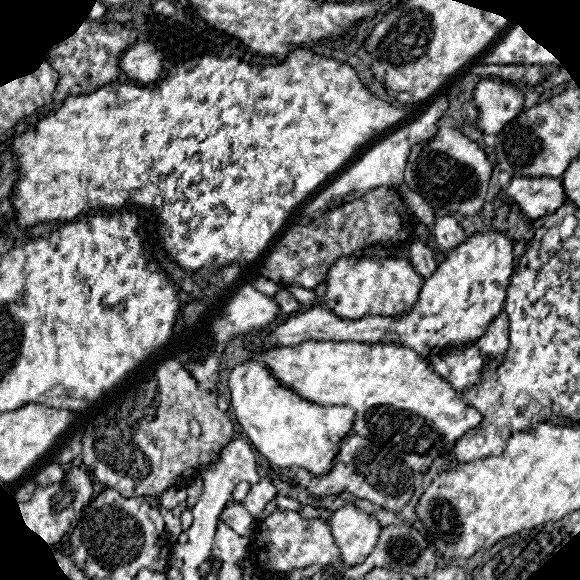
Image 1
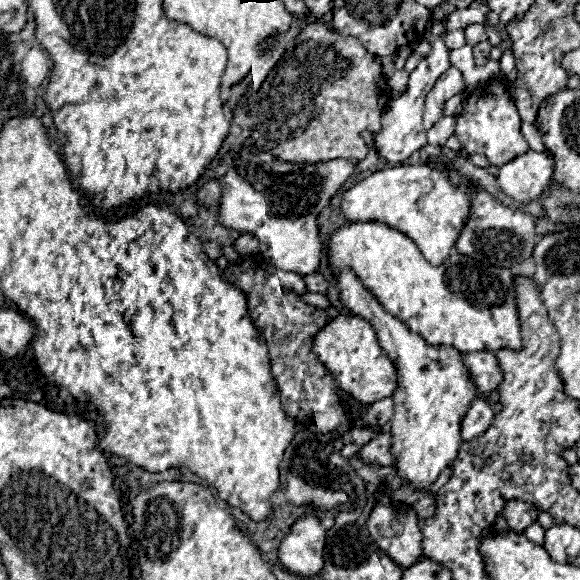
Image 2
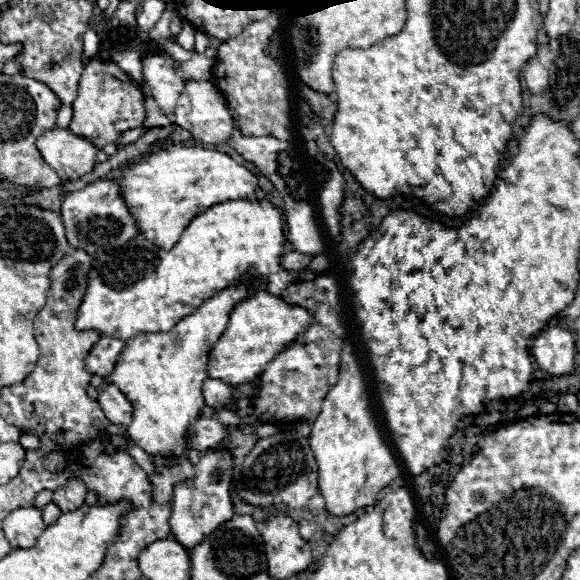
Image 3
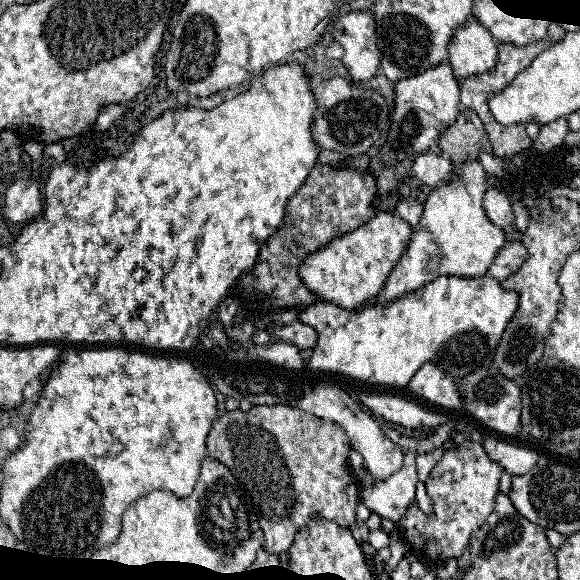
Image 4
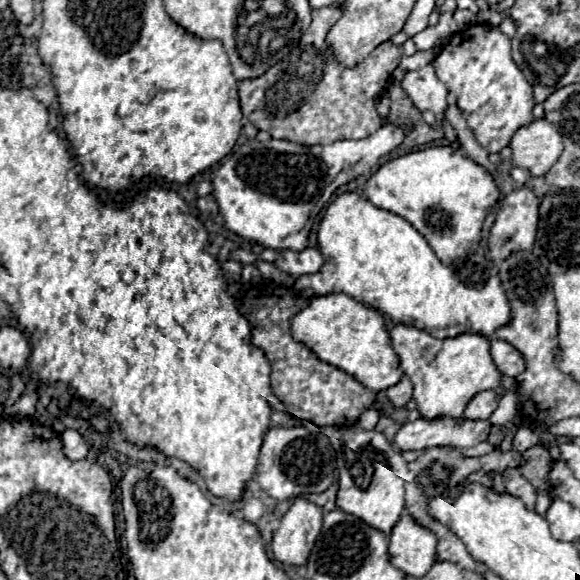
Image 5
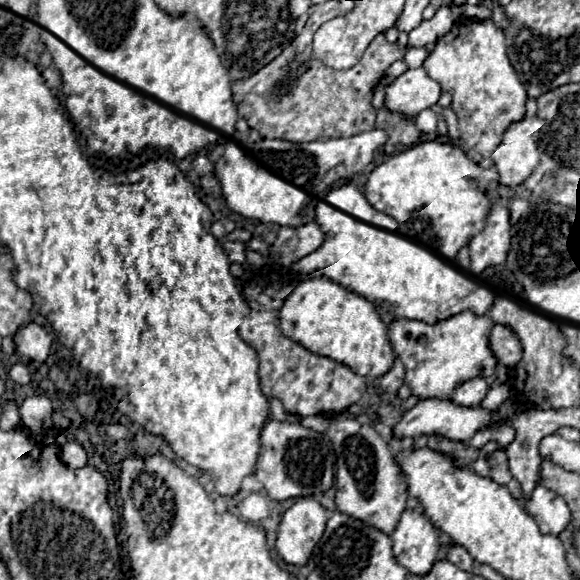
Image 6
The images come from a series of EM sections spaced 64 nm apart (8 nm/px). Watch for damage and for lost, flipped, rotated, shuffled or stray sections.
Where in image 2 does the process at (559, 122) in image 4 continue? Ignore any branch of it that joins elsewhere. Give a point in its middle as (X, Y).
(518, 515)

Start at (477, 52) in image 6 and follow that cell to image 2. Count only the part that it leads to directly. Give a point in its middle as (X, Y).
(489, 125)

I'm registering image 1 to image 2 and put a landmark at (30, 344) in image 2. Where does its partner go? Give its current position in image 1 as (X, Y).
(170, 65)

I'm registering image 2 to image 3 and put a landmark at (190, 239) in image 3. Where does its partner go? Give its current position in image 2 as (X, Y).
(412, 255)

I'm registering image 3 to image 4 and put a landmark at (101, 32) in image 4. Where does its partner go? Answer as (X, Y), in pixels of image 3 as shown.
(504, 530)

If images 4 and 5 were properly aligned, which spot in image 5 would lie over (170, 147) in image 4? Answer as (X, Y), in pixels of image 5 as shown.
(130, 407)

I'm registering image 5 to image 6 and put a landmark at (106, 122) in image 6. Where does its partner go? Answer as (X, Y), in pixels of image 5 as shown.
(102, 142)

